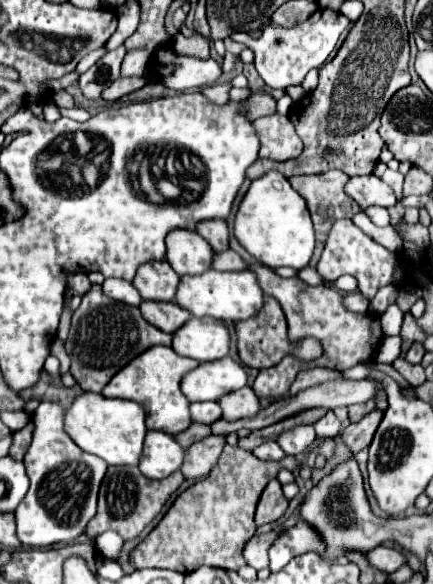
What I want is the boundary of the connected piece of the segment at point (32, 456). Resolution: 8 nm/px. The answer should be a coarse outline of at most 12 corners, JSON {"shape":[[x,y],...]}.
{"shape":[[40,402],[24,456],[30,490],[18,540],[76,540],[96,514],[106,462],[64,432]]}

